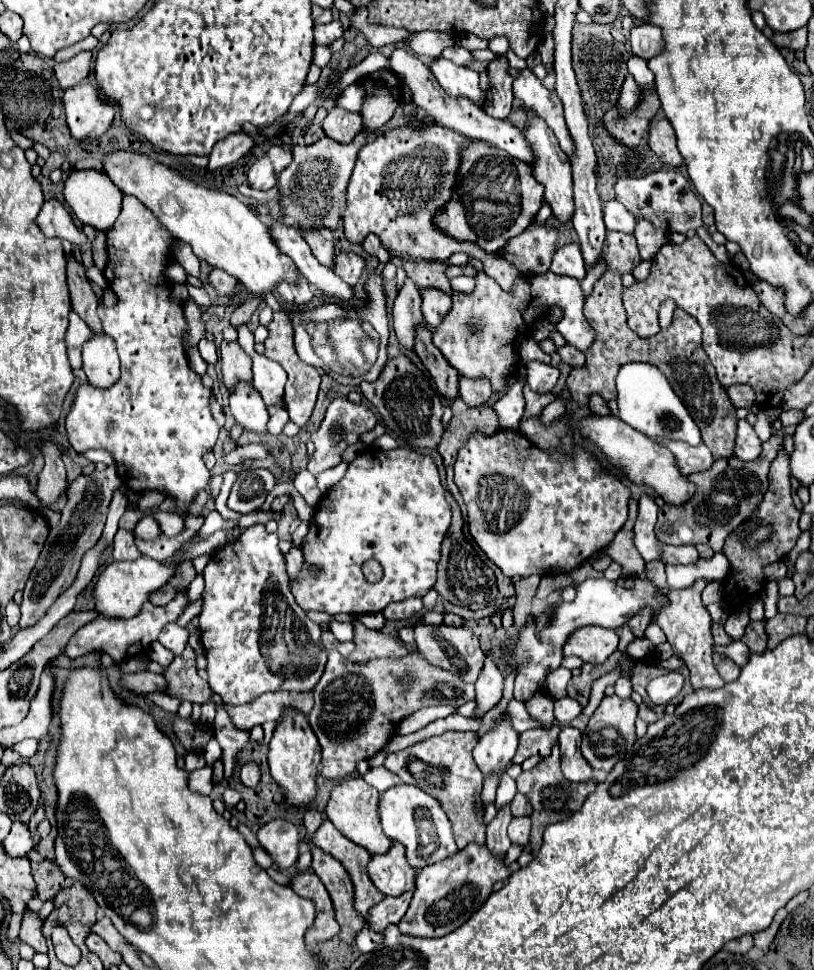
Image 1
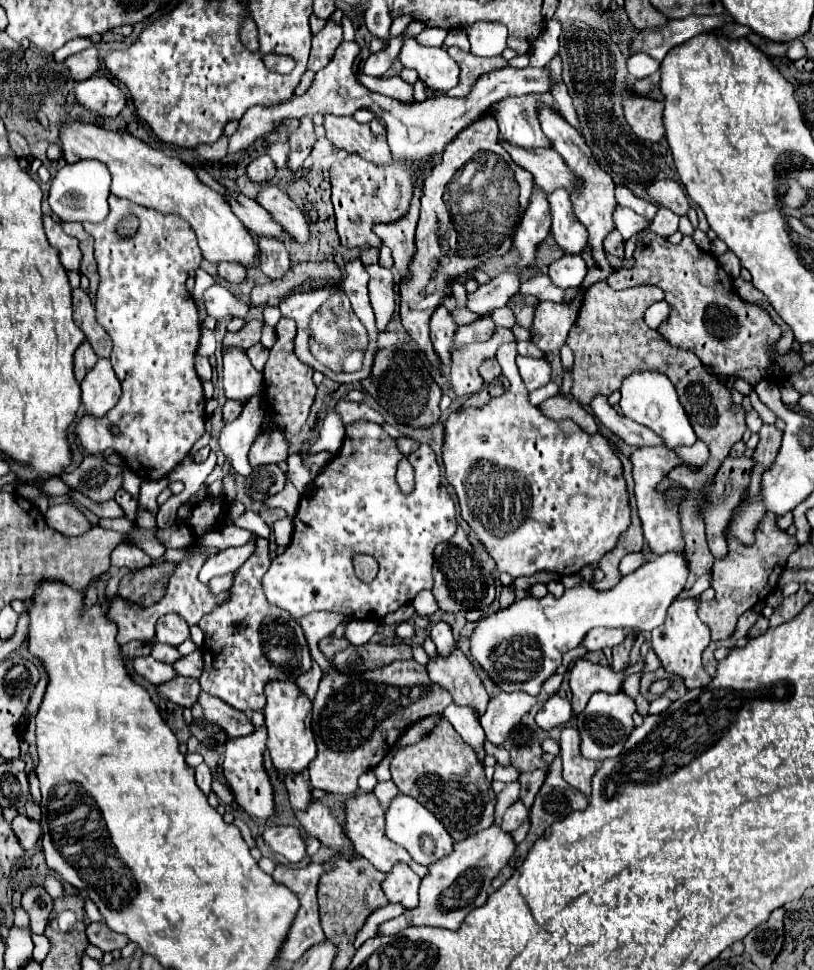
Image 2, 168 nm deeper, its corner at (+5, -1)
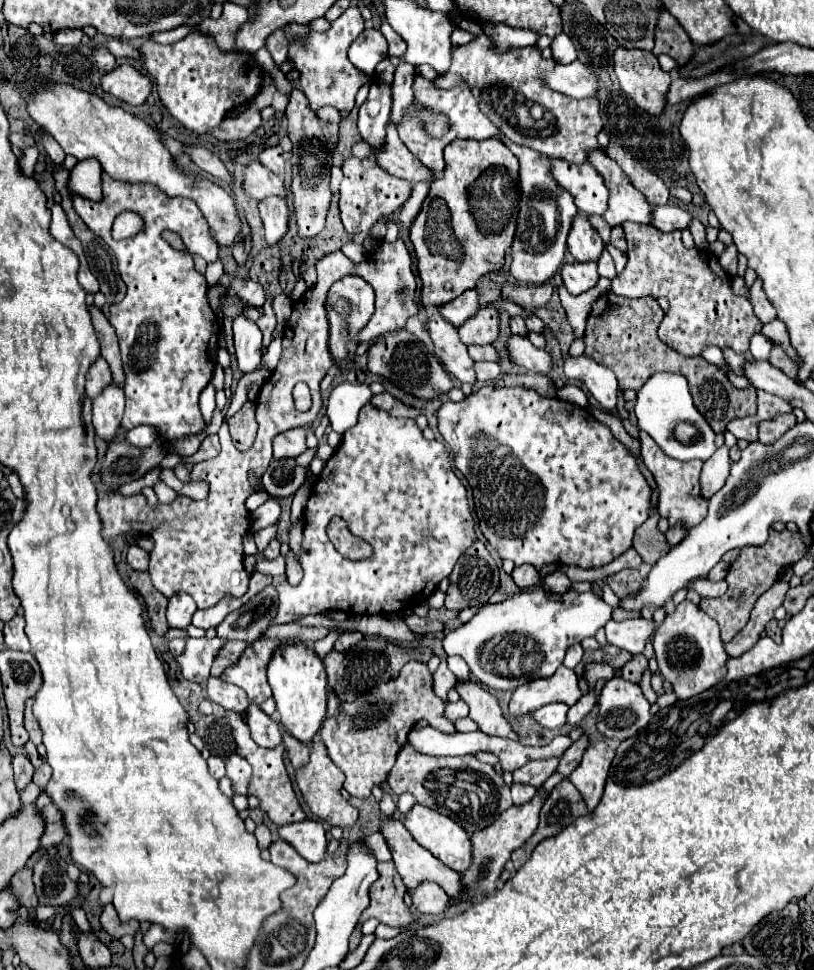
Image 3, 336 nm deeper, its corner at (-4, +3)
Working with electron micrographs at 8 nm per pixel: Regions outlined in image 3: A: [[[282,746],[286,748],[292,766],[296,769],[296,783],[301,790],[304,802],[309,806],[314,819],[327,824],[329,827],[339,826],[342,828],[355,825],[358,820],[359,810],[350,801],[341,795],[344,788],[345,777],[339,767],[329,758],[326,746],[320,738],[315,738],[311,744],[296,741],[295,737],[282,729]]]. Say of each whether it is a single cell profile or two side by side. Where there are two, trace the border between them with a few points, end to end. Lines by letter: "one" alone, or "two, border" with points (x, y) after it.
A: two, border (311, 744), (306, 763), (296, 769)

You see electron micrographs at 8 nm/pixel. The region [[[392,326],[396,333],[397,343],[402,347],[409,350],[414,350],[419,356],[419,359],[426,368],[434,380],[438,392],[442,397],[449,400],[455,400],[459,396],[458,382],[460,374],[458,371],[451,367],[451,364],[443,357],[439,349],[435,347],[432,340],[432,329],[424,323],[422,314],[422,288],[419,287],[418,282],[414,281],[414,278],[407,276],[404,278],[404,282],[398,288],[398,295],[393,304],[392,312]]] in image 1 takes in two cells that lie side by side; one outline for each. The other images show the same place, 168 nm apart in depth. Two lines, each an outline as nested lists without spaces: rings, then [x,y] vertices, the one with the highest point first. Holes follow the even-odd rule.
[[[407,276],[398,288],[398,295],[393,304],[392,326],[397,343],[409,350],[414,350],[415,325],[424,322],[422,314],[422,288],[414,278]]]
[[[424,322],[415,325],[414,352],[434,380],[442,397],[455,400],[459,396],[458,382],[460,374],[451,367],[432,340],[432,329]]]

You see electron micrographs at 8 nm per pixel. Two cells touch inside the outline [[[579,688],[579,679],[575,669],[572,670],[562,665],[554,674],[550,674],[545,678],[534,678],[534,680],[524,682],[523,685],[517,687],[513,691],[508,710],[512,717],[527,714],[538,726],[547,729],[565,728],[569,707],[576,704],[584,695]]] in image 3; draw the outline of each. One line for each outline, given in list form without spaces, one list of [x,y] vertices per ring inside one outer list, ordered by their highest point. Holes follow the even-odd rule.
[[[562,665],[554,674],[545,678],[534,678],[517,687],[513,691],[508,710],[512,717],[517,717],[522,714],[529,715],[533,710],[554,702],[563,702],[570,707],[584,695],[579,688],[575,669]]]
[[[554,702],[541,706],[538,710],[533,710],[528,716],[530,716],[538,726],[556,730],[556,728],[565,728],[568,710],[569,707],[567,707],[567,704]]]

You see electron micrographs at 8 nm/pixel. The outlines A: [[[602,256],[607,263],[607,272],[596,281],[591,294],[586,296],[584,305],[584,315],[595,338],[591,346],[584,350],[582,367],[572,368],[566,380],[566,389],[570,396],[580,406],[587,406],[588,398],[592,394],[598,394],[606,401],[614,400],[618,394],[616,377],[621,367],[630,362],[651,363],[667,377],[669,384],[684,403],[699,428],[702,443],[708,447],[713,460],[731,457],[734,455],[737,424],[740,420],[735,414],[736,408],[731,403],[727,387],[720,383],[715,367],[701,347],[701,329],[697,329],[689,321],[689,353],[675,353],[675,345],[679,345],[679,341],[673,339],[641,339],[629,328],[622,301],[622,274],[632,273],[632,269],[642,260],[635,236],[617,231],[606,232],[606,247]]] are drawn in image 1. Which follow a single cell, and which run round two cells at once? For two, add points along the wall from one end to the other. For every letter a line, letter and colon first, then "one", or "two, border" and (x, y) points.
A: one

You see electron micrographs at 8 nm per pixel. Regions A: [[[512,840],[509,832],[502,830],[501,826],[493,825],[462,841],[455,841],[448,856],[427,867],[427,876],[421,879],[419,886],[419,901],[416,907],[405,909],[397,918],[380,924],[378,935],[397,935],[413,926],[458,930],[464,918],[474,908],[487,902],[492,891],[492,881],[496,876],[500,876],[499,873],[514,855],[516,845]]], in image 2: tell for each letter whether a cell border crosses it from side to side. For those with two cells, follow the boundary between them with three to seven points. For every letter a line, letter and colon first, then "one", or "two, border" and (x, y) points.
A: one

